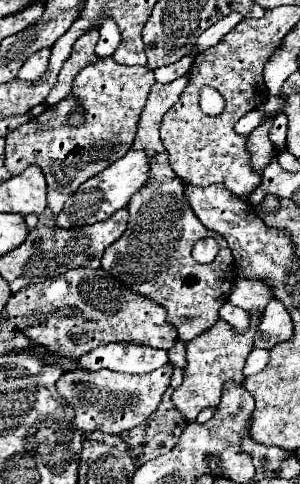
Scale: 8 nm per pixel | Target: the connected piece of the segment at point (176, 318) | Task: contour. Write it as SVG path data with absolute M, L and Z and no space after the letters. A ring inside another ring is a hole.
M192 70L170 84L154 84L150 90L148 102L140 114L138 134L132 148L144 148L148 154L158 154L158 158L150 164L150 178L128 202L130 220L126 232L102 256L102 268L106 272L110 272L132 292L138 292L144 298L154 300L158 306L164 306L168 322L176 328L178 340L182 342L192 340L216 322L218 308L224 304L224 300L228 300L230 288L236 280L236 272L230 268L234 258L224 236L208 230L194 216L190 204L184 198L184 184L170 168L168 152L158 132L162 116L176 104L186 84L190 82L190 76ZM204 236L212 236L220 244L216 262L210 266L202 266L190 256L194 242Z

